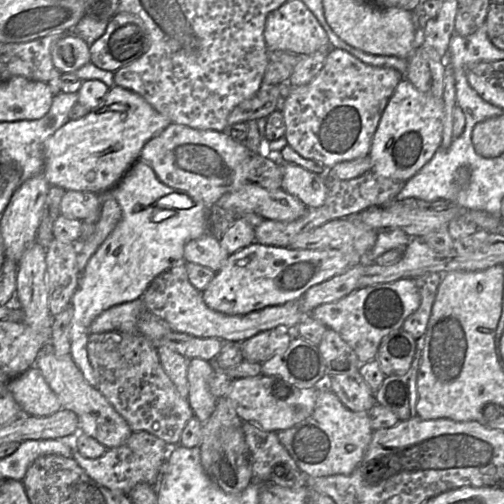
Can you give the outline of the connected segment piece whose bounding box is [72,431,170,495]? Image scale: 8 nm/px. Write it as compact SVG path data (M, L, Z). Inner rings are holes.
M145 431L132 432L131 436L120 446L107 449L99 458L83 457L78 450L74 450L72 458L80 465L89 477L100 485L125 494L139 483L154 486L162 465L170 452L169 445L162 439Z

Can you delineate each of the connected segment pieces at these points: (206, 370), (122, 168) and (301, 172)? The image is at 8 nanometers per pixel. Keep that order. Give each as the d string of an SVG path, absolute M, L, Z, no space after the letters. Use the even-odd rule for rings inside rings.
M194 358L188 362L188 402L195 416L204 424L215 410L217 398L210 391L210 379L214 375L211 362Z
M114 85L105 95L104 101L99 108L91 110L86 116L78 120L69 120L65 125L45 140L43 144L43 174L50 186L58 186L63 188L65 191L83 191L95 194L104 193L118 184L129 168L139 159L140 152L144 145L170 124L171 122L169 119L157 112L143 97L132 91Z
M280 162L283 173L282 189L296 197L307 208L323 205L328 194L322 176L296 164Z

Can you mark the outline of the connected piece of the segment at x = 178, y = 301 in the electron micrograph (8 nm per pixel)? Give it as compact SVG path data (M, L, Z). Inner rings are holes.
M185 261L155 277L141 298L146 309L165 320L174 331L198 338L217 338L223 342L241 343L260 332L277 327L293 332L299 322L307 316L301 311L299 300L268 306L245 315L226 315L212 310L205 304L202 292L190 283Z

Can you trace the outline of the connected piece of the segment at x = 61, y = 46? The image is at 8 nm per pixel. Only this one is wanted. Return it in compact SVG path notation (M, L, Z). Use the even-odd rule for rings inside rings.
M77 35L58 40L51 50L54 66L61 73L74 73L91 62L90 45Z

